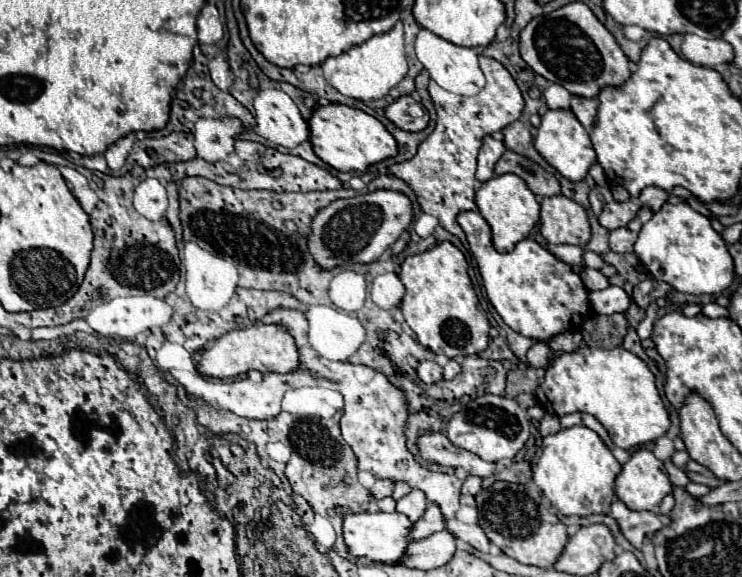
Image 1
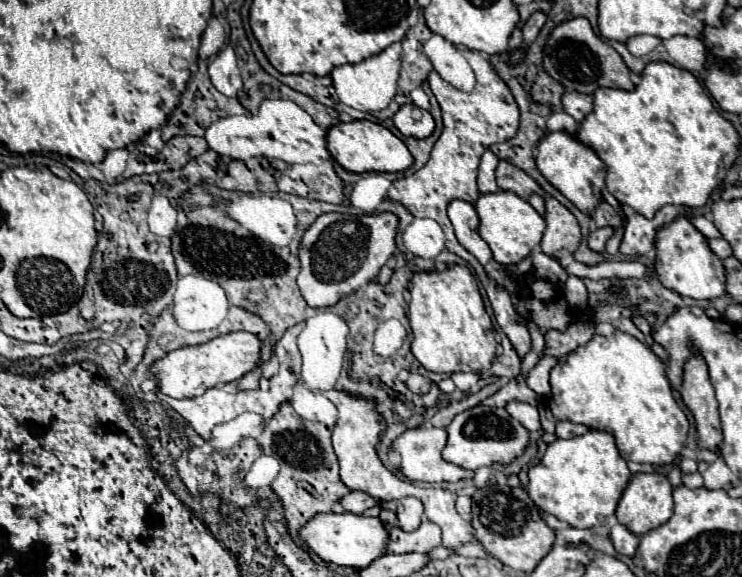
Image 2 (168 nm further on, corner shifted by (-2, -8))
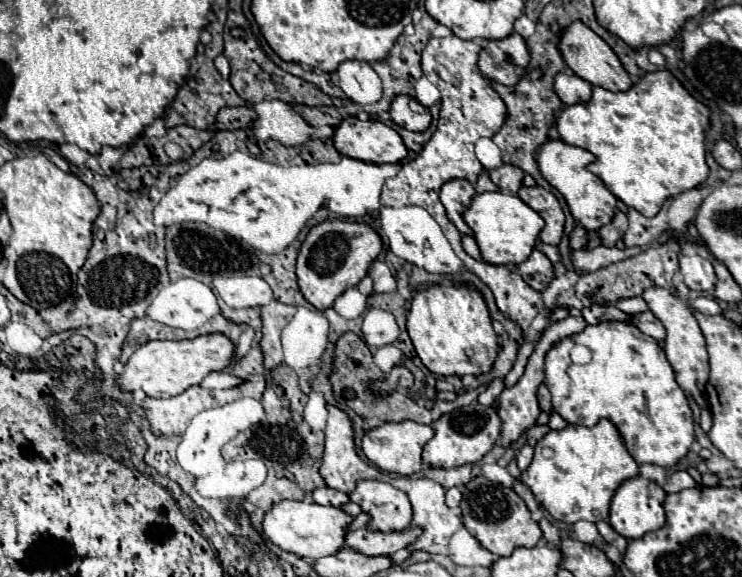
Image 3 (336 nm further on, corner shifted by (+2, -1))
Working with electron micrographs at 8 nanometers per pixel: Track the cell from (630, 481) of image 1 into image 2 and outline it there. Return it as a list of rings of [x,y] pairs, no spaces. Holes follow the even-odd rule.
[[[633,474],[633,478],[629,480],[619,506],[617,506],[617,520],[627,526],[635,536],[643,536],[649,530],[665,524],[671,516],[673,516],[673,498],[671,498],[671,484],[665,476],[661,474]]]

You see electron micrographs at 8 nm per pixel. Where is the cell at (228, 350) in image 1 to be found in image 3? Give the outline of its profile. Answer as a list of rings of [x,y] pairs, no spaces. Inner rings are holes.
[[[223,333],[199,335],[185,341],[147,341],[125,363],[125,371],[119,375],[119,383],[127,391],[141,387],[149,397],[173,397],[191,385],[199,385],[211,371],[225,369],[233,357],[235,345]]]

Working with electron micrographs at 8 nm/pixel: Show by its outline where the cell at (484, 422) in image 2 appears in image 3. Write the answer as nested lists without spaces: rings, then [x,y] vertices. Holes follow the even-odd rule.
[[[473,401],[467,407],[459,407],[453,413],[443,415],[439,421],[433,423],[433,429],[435,437],[425,445],[423,459],[431,467],[451,469],[467,463],[477,463],[479,459],[483,459],[483,455],[487,455],[493,449],[495,441],[501,435],[501,417],[491,405],[481,405]]]

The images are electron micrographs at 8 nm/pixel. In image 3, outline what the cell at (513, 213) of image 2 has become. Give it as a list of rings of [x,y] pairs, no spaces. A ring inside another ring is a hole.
[[[501,191],[495,193],[479,193],[475,195],[471,207],[463,213],[465,223],[475,233],[475,241],[481,249],[481,255],[487,263],[505,265],[505,263],[523,263],[533,247],[539,241],[539,231],[545,221],[539,213],[535,213],[527,203],[523,203],[517,195],[505,195]]]

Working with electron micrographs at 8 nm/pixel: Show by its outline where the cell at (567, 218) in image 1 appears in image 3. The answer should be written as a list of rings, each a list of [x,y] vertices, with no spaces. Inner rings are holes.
[[[521,187],[517,195],[543,217],[545,227],[539,235],[541,241],[557,247],[563,237],[563,225],[565,225],[565,215],[561,211],[557,197],[543,187]]]

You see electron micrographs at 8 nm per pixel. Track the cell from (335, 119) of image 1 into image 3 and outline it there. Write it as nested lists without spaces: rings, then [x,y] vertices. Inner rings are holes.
[[[343,119],[333,135],[335,149],[351,159],[369,163],[399,163],[407,157],[407,147],[397,131],[379,121]]]

